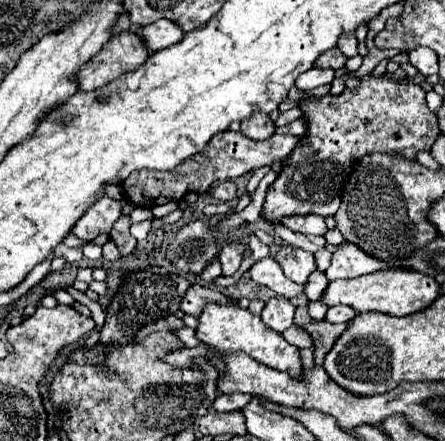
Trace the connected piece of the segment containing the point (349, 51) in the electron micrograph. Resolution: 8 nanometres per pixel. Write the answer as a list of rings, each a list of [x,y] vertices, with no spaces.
[[[342,33],[342,37],[338,39],[338,45],[336,45],[346,57],[354,57],[358,53],[358,41],[356,41],[356,35],[354,33]]]

